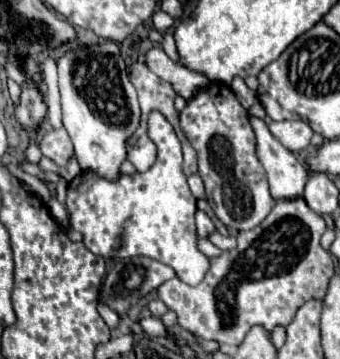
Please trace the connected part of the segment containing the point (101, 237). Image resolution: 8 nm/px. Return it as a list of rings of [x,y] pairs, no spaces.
[[[151,111],[147,135],[157,147],[157,161],[145,173],[119,175],[117,181],[103,179],[91,171],[81,171],[67,187],[67,211],[75,231],[83,235],[83,245],[101,257],[151,257],[171,265],[187,285],[199,285],[209,269],[209,259],[197,249],[195,211],[197,201],[189,191],[183,173],[181,143],[167,119]]]

